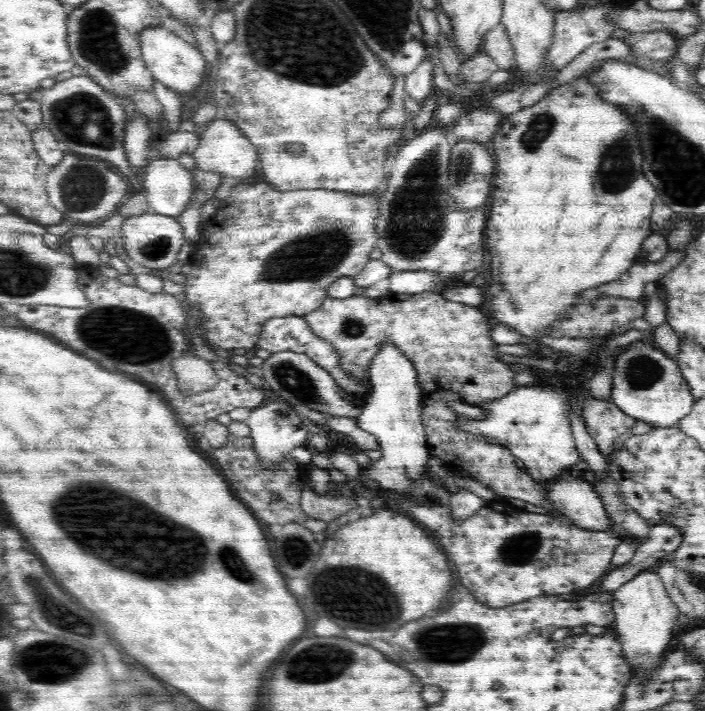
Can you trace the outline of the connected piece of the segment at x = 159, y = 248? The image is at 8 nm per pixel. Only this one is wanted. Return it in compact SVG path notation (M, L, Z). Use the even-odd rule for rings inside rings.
M141 214L126 217L118 233L124 241L126 254L133 262L151 268L151 270L164 270L164 268L174 266L178 260L178 253L186 244L184 231L177 217L164 214Z

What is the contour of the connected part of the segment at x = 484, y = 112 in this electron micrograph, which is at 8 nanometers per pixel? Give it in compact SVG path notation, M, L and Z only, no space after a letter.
M488 107L475 109L450 128L450 142L456 144L468 141L468 143L482 143L484 145L493 139L493 135L504 117L496 111L490 113Z

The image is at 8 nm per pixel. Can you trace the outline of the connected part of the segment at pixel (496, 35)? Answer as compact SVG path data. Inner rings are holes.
M500 22L483 36L481 51L492 57L497 70L513 71L515 66L515 52L508 40L506 29Z

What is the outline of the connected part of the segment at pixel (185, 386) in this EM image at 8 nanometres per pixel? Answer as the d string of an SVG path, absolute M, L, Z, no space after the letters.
M191 343L188 354L182 354L172 362L172 369L179 380L182 394L201 393L218 384L217 374L211 365L213 361L201 359L194 352Z

